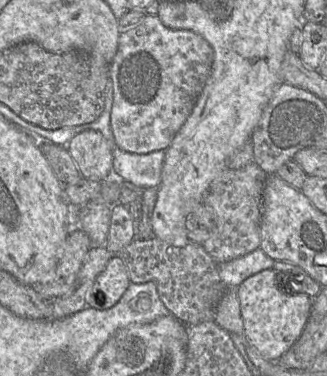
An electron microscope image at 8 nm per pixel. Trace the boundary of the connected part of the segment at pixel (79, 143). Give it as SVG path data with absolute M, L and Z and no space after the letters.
M95 130L76 134L67 144L82 178L104 181L112 178L113 154L104 136Z

